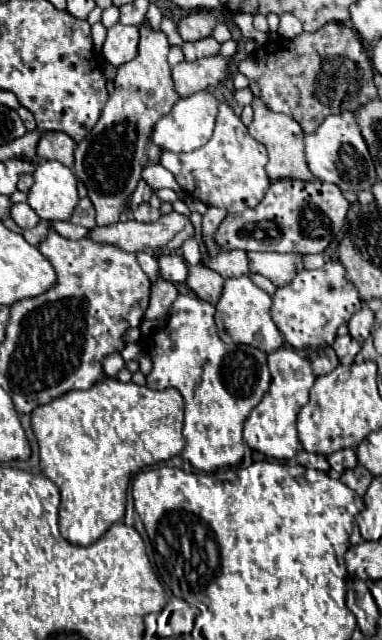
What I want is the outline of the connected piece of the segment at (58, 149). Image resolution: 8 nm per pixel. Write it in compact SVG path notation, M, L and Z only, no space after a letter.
M43 132L37 144L37 156L41 160L57 160L67 168L73 168L75 142L63 132Z

